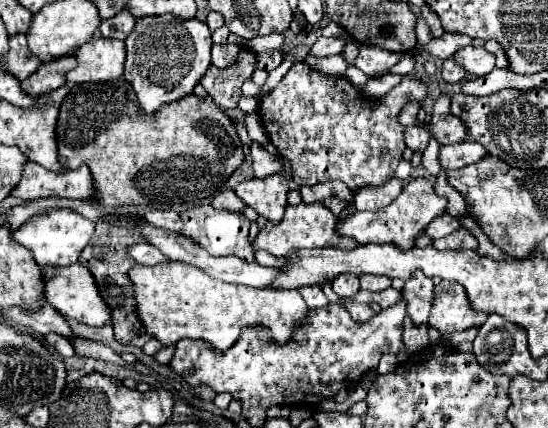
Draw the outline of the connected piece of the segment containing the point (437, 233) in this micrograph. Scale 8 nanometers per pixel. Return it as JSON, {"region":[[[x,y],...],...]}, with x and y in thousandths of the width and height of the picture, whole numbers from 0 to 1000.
{"region":[[[808,498],[808,502],[794,507],[794,512],[776,530],[772,544],[783,549],[786,558],[805,558],[805,554],[827,544],[827,540],[838,535],[838,530],[841,530],[841,526],[838,526],[838,516],[834,516],[830,507],[823,507],[819,498]]]}

